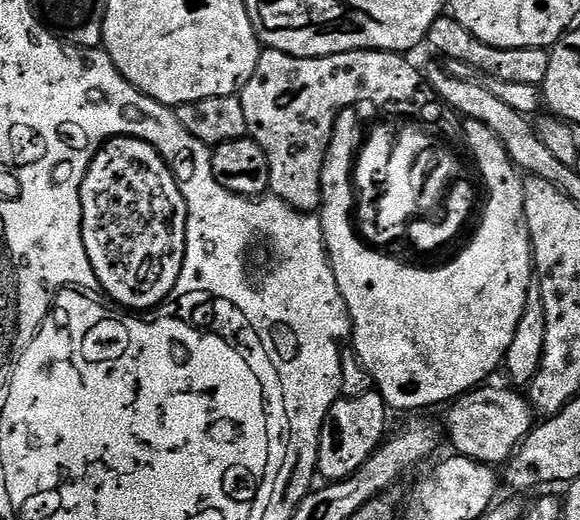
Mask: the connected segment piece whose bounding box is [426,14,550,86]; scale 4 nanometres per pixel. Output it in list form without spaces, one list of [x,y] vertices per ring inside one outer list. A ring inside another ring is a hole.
[[[451,14],[440,16],[430,26],[427,47],[432,47],[445,61],[457,60],[468,64],[477,73],[485,72],[485,77],[502,82],[522,82],[525,86],[543,85],[546,70],[550,66],[550,52],[547,48],[491,48],[476,40],[470,30],[466,30]]]

